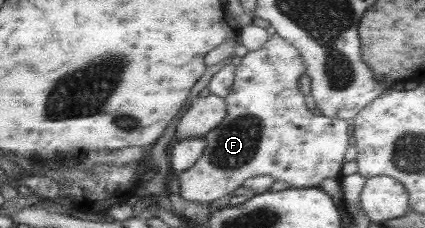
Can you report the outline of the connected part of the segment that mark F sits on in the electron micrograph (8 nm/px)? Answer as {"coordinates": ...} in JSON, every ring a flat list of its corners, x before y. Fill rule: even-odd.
{"coordinates":[[275,33,268,35,267,41,265,41,259,49,246,52,245,55,241,57,239,64,234,66,232,84,230,90,224,97,226,112,223,119,204,135,203,138,205,145,201,155,199,155,199,159,195,160,195,163,191,165,190,168,187,168,185,172,175,175,177,181,179,181,179,197,182,197,187,201,197,201,197,203,205,205,205,203,210,203,214,199,219,199,219,197,227,195,227,193,232,193,232,191,241,186,243,181,246,179,265,175,272,177,273,182,281,181,281,183,287,183,287,187,293,189,317,188,318,185,328,177,340,177,340,169,342,164,345,162,343,154,345,153,345,149,347,149,347,145,350,145,351,143,349,122,340,119,323,117,321,114,316,113,305,106,305,103,303,102,304,95,299,92,299,87,297,86,299,77,304,74,304,65,302,63,303,60,301,59,299,53,297,53,291,45,288,45,287,41,284,41]]}

